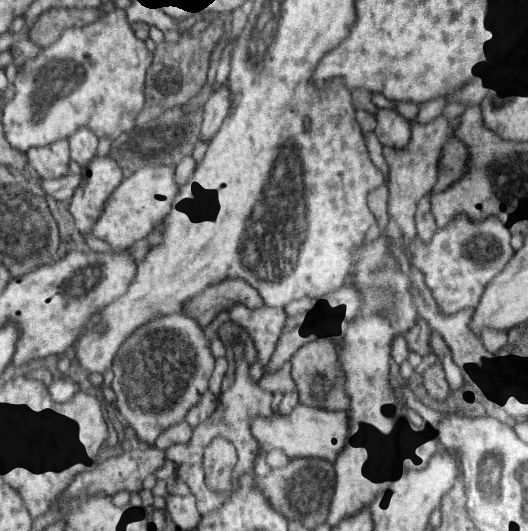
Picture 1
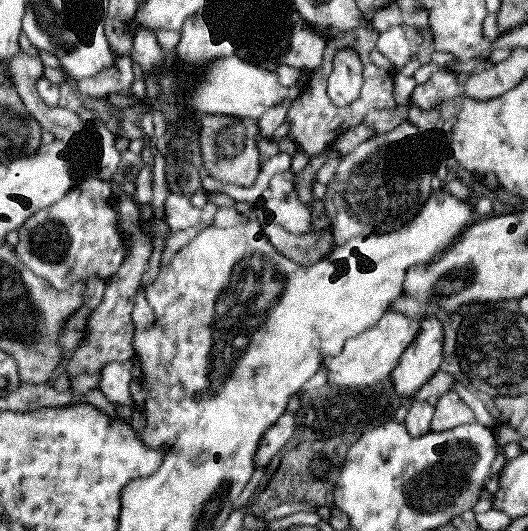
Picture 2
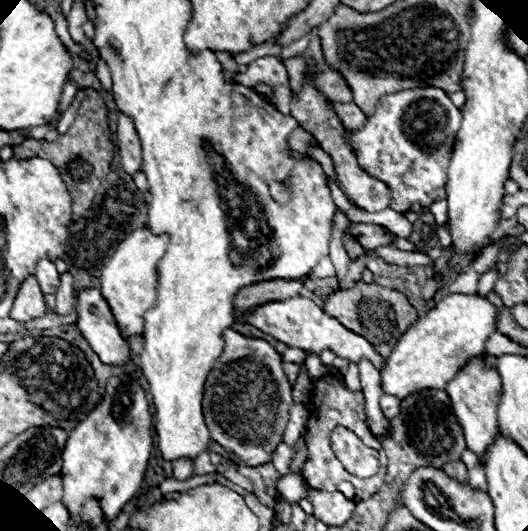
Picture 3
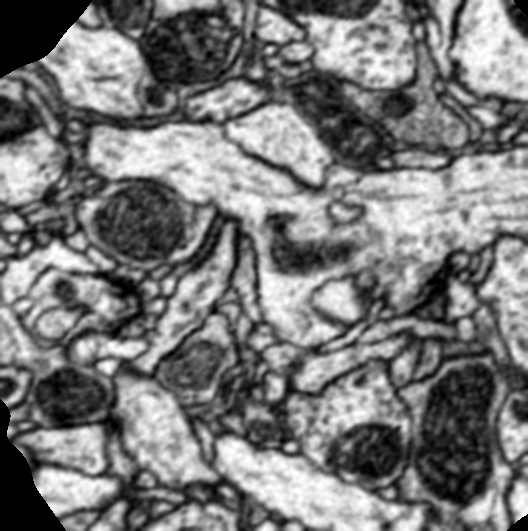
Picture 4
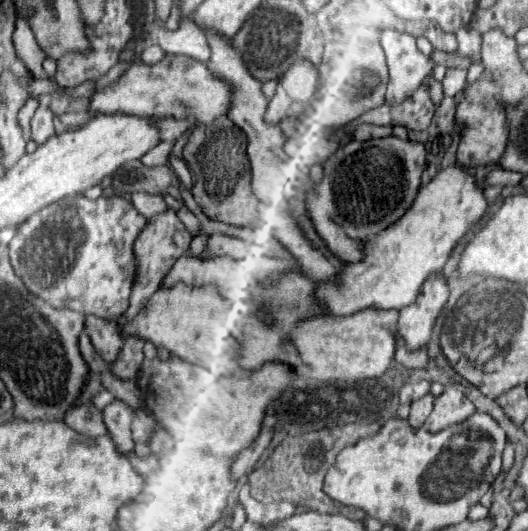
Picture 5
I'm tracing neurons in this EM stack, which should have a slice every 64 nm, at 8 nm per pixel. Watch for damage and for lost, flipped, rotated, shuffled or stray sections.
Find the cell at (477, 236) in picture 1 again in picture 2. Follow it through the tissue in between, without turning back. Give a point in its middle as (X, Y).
(77, 239)

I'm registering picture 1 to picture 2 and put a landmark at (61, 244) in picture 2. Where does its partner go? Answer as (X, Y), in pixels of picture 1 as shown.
(467, 248)

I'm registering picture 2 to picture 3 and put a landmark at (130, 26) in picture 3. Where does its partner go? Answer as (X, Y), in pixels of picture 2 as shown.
(177, 526)

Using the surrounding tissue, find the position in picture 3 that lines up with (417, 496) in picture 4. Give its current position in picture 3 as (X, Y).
(460, 70)

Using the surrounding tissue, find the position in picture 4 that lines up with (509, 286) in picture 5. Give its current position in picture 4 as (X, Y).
(145, 53)

